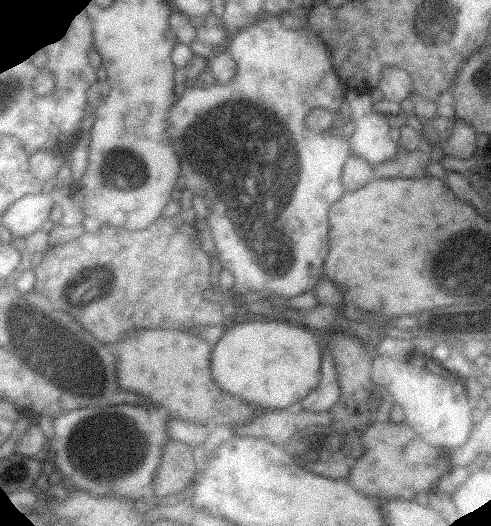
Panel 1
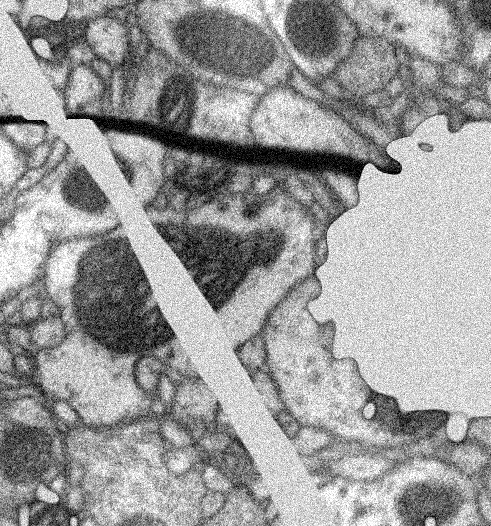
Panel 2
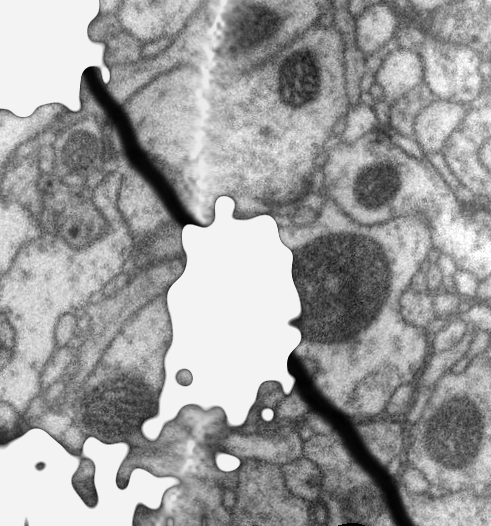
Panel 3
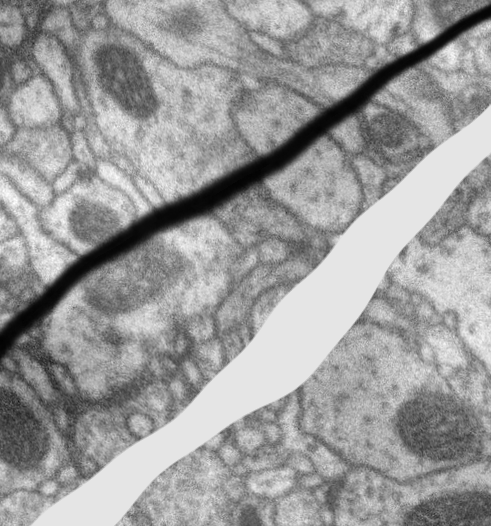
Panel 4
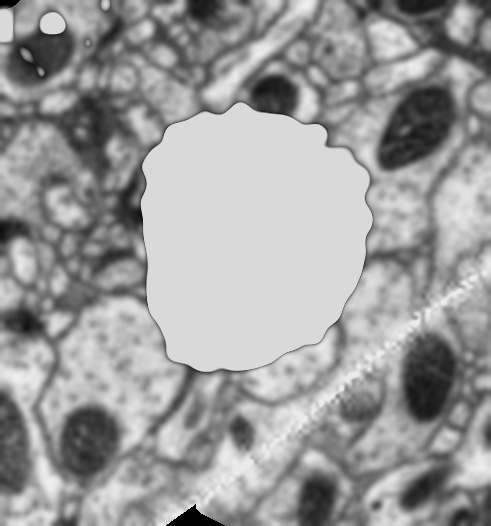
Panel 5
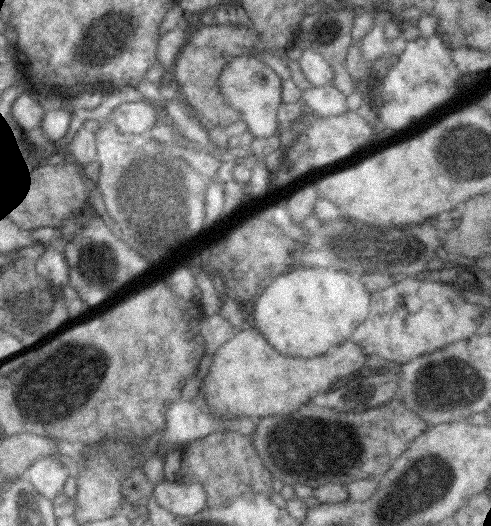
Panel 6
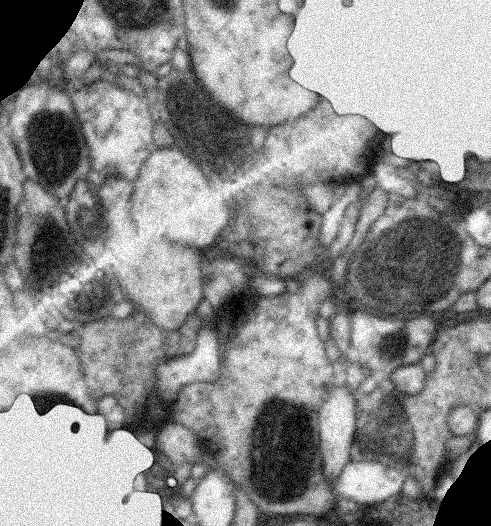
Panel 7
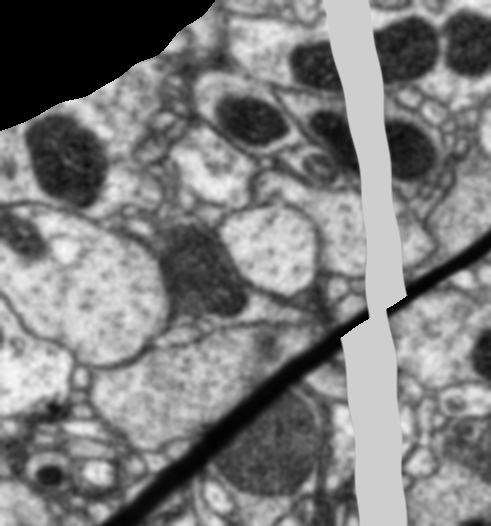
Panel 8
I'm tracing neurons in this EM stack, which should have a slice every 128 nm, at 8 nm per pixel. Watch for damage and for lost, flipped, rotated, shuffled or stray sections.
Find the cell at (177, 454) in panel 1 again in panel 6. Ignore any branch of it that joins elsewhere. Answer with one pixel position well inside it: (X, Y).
(229, 465)

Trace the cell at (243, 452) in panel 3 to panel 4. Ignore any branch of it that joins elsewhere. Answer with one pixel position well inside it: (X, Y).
(269, 485)

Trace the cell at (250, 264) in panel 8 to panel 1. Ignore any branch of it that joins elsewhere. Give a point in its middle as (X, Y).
(271, 365)

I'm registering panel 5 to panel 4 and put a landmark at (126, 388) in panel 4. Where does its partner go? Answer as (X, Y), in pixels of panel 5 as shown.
(79, 166)

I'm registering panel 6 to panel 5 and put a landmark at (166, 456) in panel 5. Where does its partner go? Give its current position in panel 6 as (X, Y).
(454, 235)

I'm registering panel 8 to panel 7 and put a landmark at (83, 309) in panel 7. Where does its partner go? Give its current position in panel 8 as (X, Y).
(435, 159)

